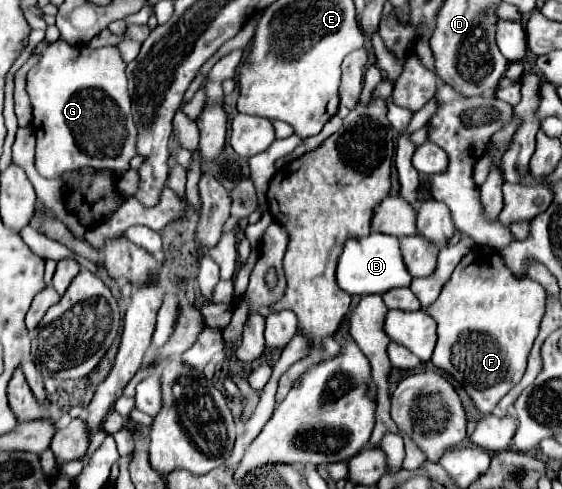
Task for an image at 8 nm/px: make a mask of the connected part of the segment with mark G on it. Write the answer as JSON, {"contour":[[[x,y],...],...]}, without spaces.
{"contour":[[[41,40],[33,54],[39,56],[39,62],[27,74],[27,94],[31,94],[33,106],[33,132],[37,136],[37,156],[35,166],[41,176],[55,178],[67,170],[75,168],[107,168],[113,172],[129,170],[131,158],[135,152],[135,124],[131,120],[131,98],[127,92],[127,76],[125,62],[115,46],[105,48],[89,48],[87,44],[71,46],[65,40],[47,42]]]}

